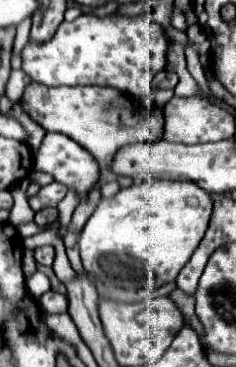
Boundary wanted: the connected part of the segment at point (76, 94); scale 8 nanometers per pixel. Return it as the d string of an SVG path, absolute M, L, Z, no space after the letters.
M27 83L19 103L45 131L63 133L93 153L101 167L109 165L117 147L125 143L157 141L163 135L163 107L147 109L143 107L143 99L129 97L111 87L47 87Z

